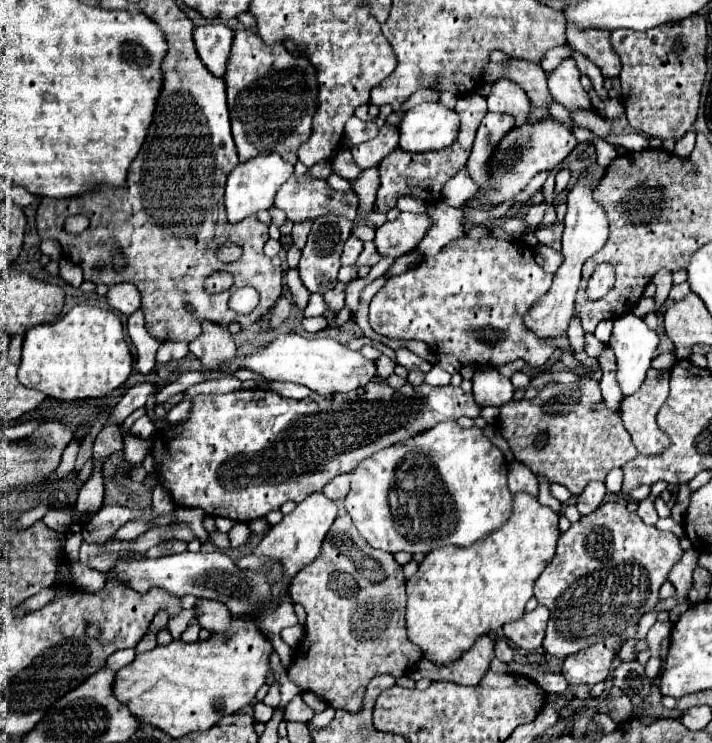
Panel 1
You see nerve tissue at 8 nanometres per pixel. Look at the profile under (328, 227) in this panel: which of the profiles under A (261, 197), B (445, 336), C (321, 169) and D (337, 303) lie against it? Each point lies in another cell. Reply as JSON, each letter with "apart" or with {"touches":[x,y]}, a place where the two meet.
{"A":"apart","B":"apart","C":"apart","D":{"touches":[331,288]}}

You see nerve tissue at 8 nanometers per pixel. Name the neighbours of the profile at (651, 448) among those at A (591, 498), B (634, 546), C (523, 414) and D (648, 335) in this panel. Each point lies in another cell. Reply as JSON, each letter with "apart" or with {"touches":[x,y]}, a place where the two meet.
{"A":"apart","B":"apart","C":{"touches":[628,432]},"D":{"touches":[640,385]}}

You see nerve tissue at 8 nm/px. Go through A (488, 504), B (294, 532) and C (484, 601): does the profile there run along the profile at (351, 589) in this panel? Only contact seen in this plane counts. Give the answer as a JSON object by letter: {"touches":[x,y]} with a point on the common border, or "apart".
{"A":{"touches":[364,538]},"B":{"touches":[320,547]},"C":{"touches":[405,623]}}

